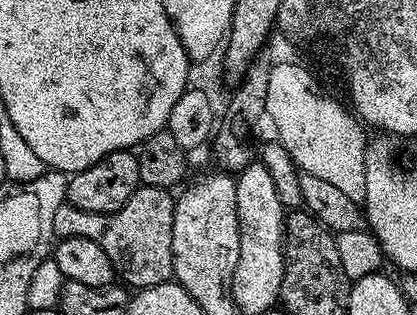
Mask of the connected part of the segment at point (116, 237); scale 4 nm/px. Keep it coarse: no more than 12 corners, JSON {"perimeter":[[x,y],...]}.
{"perimeter":[[141,186],[110,214],[55,211],[53,237],[98,242],[133,289],[173,279],[176,200]]}

